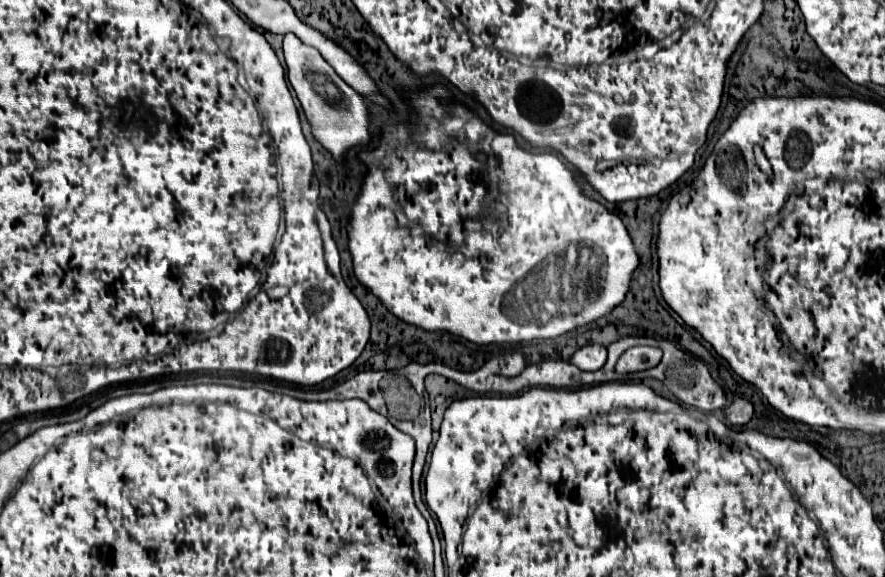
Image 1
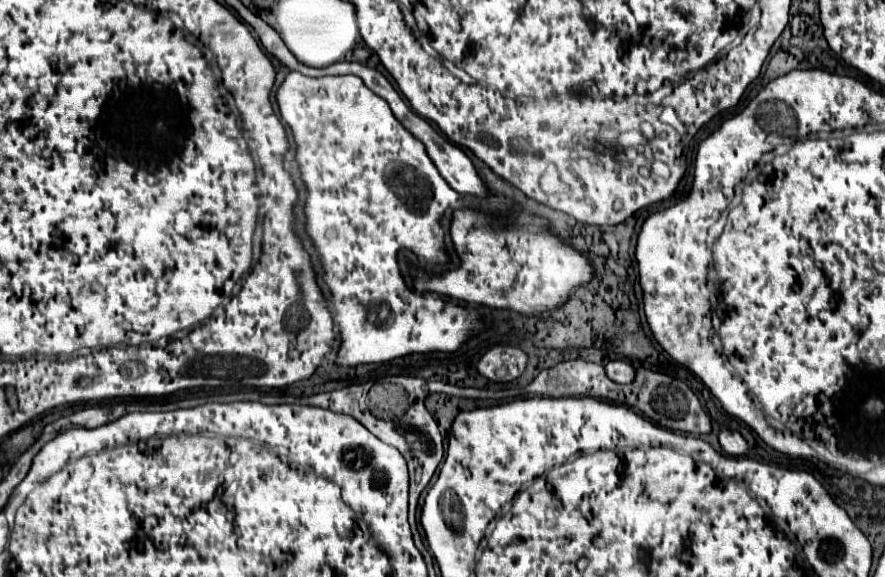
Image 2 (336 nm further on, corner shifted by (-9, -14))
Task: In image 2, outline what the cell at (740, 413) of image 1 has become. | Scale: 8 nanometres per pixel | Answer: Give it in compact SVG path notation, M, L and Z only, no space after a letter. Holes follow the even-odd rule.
M720 430L718 434L720 438L720 446L728 456L742 456L748 452L748 444L746 440L738 434L738 432L730 432L730 430Z

